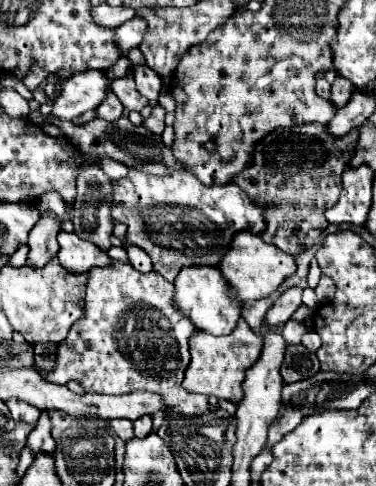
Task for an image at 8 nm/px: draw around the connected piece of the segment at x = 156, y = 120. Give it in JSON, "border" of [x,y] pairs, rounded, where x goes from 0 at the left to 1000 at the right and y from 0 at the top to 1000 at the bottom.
{"border":[[[410,216],[410,220],[404,220],[399,241],[383,245],[383,261],[394,265],[394,274],[426,278],[426,274],[436,270],[436,233],[441,233],[436,220],[426,220],[426,216]]]}

